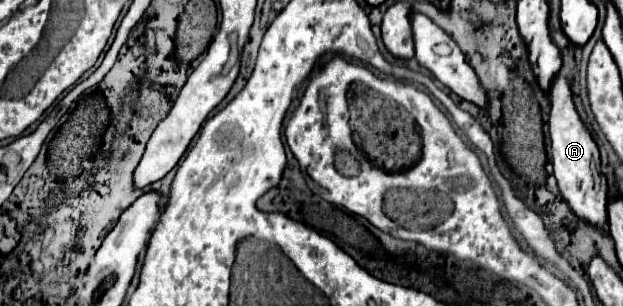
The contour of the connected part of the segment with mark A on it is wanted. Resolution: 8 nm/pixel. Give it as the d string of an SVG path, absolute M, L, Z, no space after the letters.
M557 74L551 82L551 88L547 92L549 98L549 134L551 134L551 154L553 154L553 166L555 166L555 178L559 184L559 190L571 210L581 218L593 224L595 228L603 228L607 224L607 198L601 196L595 190L595 180L593 180L593 166L599 164L599 150L581 122L575 102L573 102L573 92L571 84L563 74Z

